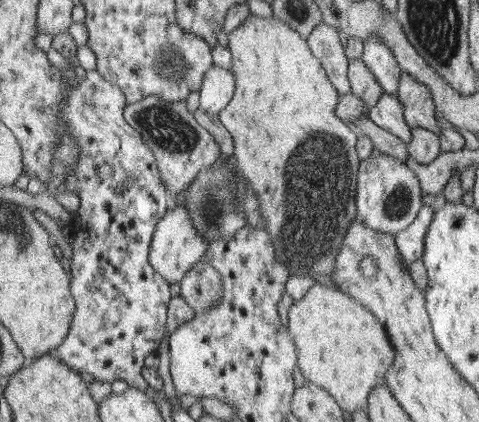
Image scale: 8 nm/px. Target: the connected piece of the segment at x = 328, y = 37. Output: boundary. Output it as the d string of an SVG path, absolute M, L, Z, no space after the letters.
M320 22L307 38L312 54L325 69L327 78L336 87L339 95L352 92L347 78L348 62L344 42L342 33L334 26L328 26L326 22Z

